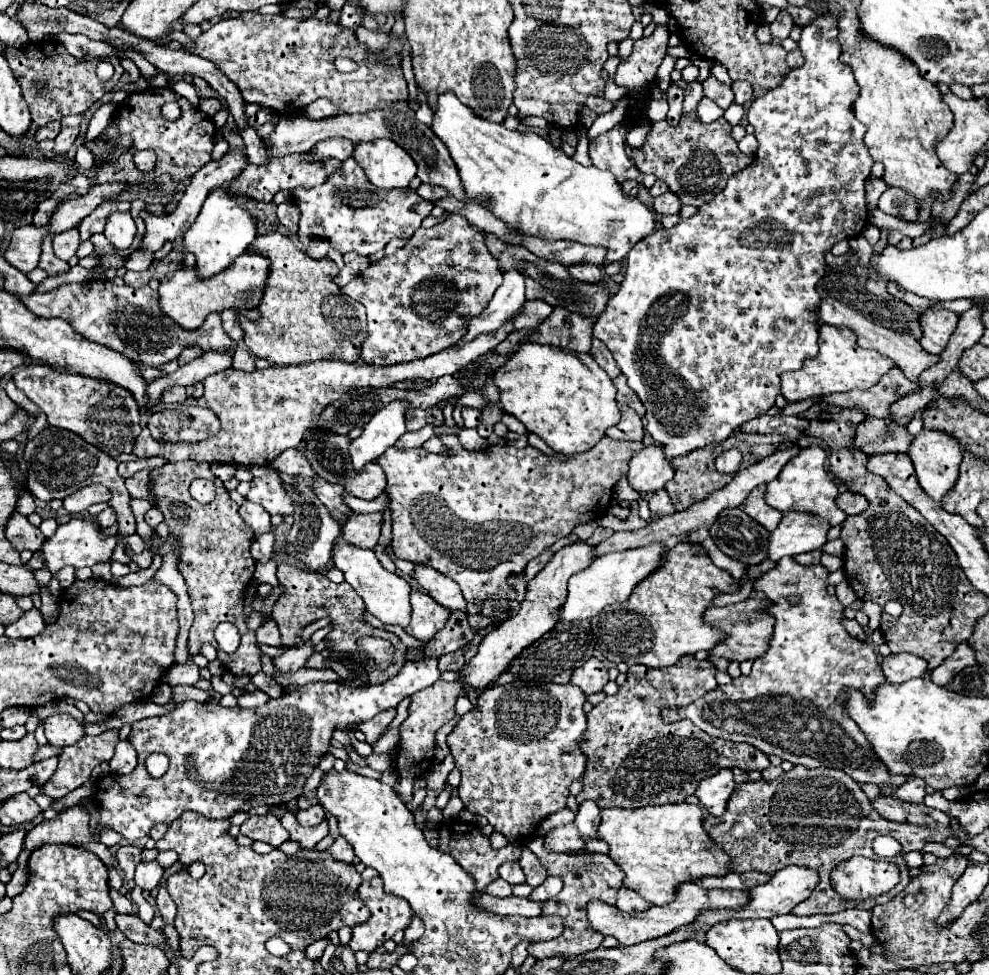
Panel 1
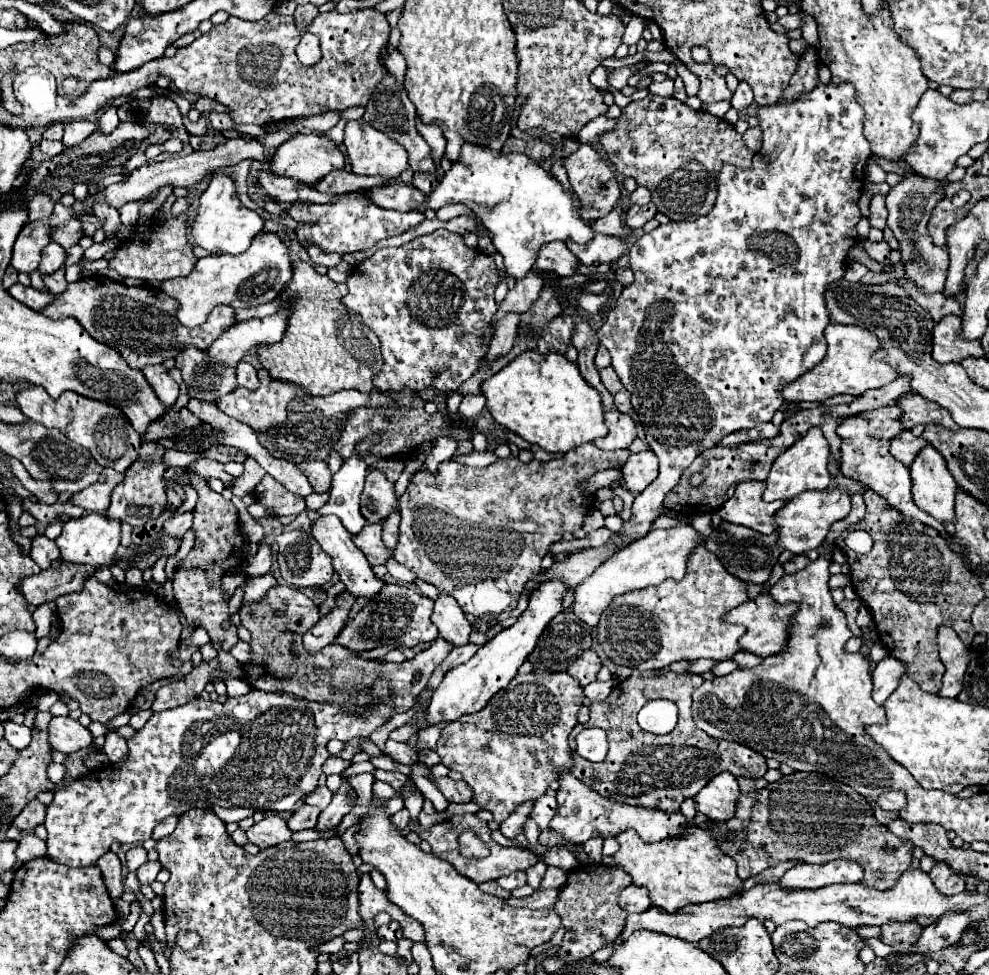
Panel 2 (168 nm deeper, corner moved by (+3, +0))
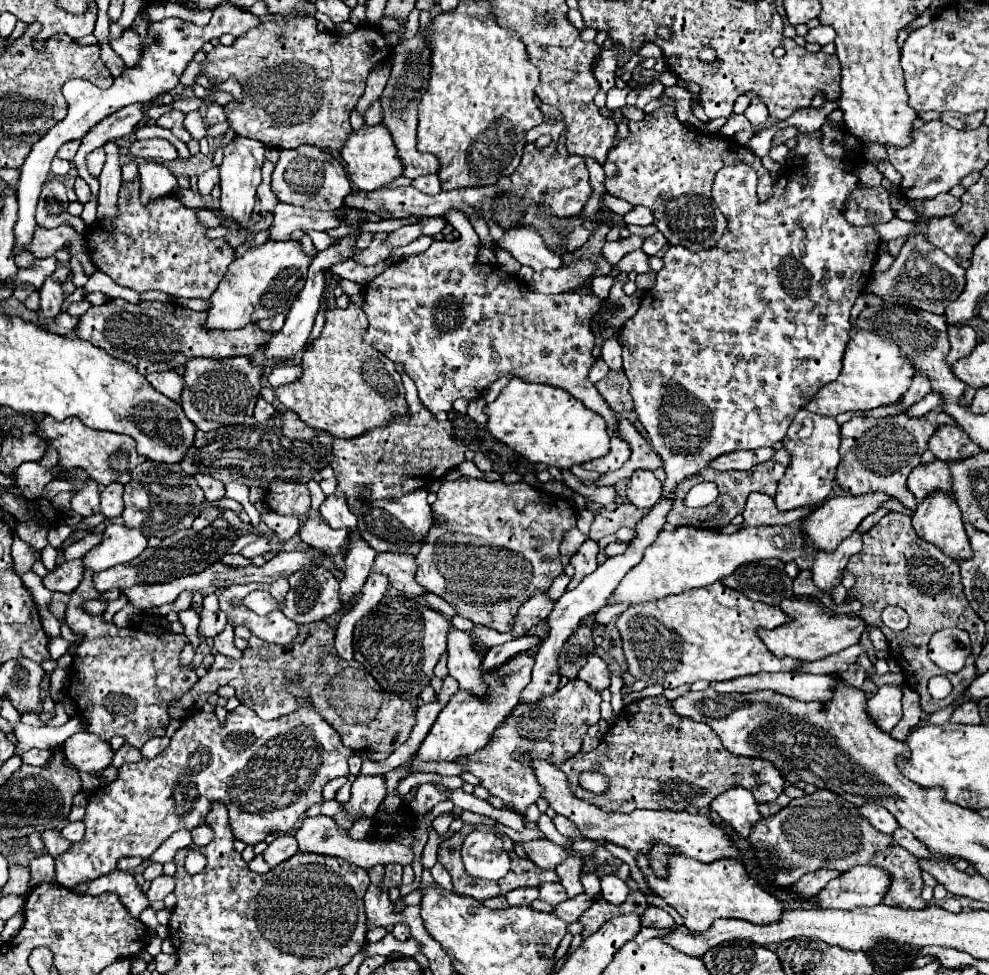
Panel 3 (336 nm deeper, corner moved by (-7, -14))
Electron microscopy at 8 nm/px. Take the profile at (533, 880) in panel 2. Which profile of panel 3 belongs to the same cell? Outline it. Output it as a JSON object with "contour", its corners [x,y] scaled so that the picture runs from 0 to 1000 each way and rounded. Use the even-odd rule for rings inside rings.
{"contour":[[[550,905],[546,907],[546,923],[556,925],[556,927],[566,927],[570,923],[574,923],[572,913],[568,911],[568,907],[560,907],[560,905]]]}

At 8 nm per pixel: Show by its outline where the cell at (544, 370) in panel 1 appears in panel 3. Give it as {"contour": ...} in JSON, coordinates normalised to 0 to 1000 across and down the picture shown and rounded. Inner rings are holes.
{"contour":[[[518,388],[504,408],[491,414],[491,427],[493,427],[491,433],[493,443],[504,453],[522,462],[536,474],[548,474],[552,478],[576,482],[580,476],[590,476],[595,472],[609,470],[617,464],[617,447],[613,445],[613,433],[609,431],[609,427],[605,427],[599,421],[593,421],[580,406],[560,396],[536,394],[536,392],[528,392],[526,388]]]}

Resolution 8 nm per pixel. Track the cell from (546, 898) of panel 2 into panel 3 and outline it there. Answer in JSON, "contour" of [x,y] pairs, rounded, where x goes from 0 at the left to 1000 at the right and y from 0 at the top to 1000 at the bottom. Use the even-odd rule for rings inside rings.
{"contour":[[[586,917],[586,919],[582,919],[582,921],[576,921],[576,923],[568,925],[568,927],[564,927],[562,933],[560,933],[560,937],[562,937],[566,944],[570,944],[572,948],[578,948],[578,946],[582,946],[582,944],[588,939],[588,935],[593,935],[593,931],[597,931],[599,925],[601,925],[599,919]]]}

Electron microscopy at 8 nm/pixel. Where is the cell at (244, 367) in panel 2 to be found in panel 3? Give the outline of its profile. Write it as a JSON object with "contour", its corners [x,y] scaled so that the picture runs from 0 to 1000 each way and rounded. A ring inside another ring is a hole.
{"contour":[[[265,408],[259,412],[257,429],[259,429],[259,433],[261,433],[261,435],[265,435],[267,431],[271,431],[271,429],[273,429],[273,427],[277,427],[277,425],[279,425],[279,418],[277,418],[275,414],[271,414],[271,412],[269,412],[269,410],[265,410]]]}

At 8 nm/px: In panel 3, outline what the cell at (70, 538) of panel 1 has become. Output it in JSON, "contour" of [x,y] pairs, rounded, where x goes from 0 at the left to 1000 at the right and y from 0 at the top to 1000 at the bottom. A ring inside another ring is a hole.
{"contour":[[[111,537],[105,546],[101,560],[93,562],[85,572],[85,581],[101,587],[117,578],[127,578],[142,570],[150,560],[150,552],[138,542],[127,542],[123,537]]]}

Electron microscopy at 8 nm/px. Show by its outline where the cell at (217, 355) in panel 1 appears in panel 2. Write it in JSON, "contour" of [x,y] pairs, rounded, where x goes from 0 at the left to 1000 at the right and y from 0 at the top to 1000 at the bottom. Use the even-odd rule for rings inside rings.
{"contour":[[[283,318],[271,326],[239,330],[208,359],[208,363],[210,367],[214,367],[214,371],[237,377],[245,369],[245,365],[261,353],[281,351],[289,338],[289,328],[291,320]]]}

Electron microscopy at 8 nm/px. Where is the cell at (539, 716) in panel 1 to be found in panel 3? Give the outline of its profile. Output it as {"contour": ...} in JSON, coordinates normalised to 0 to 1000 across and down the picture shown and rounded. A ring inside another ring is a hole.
{"contour":[[[576,697],[562,712],[552,714],[544,722],[524,722],[516,736],[504,745],[495,761],[477,775],[465,777],[463,784],[485,798],[487,806],[497,814],[510,821],[512,827],[530,833],[548,816],[548,808],[542,802],[540,792],[518,777],[520,771],[530,771],[532,775],[548,777],[556,784],[568,784],[580,773],[586,771],[588,757],[593,749],[607,738],[607,710],[601,710],[588,697]]]}

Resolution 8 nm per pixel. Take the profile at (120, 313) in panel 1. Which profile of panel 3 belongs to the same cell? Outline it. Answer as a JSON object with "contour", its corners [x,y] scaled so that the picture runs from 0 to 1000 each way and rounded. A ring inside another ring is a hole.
{"contour":[[[115,306],[103,314],[93,314],[81,324],[77,345],[107,359],[113,367],[129,371],[146,386],[162,379],[176,379],[186,373],[186,367],[253,365],[257,359],[271,353],[275,345],[275,341],[263,338],[259,332],[251,332],[243,338],[210,338],[206,335],[207,329],[207,320],[190,318],[176,310],[131,312],[123,306]]]}

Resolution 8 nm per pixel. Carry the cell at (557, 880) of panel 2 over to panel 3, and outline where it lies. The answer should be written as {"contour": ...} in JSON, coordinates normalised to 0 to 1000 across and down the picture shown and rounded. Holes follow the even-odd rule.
{"contour":[[[570,870],[572,872],[572,882],[568,882],[564,888],[562,888],[562,894],[566,898],[566,905],[568,909],[572,911],[574,919],[580,921],[584,917],[590,915],[590,909],[586,905],[586,892],[588,892],[588,882],[580,876],[578,870]]]}

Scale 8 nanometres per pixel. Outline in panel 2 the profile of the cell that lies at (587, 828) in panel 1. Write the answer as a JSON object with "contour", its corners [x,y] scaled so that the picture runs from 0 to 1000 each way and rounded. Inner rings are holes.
{"contour":[[[601,855],[601,859],[590,864],[590,872],[597,876],[597,884],[607,884],[607,880],[609,880],[609,864],[611,864],[611,859],[607,855]]]}

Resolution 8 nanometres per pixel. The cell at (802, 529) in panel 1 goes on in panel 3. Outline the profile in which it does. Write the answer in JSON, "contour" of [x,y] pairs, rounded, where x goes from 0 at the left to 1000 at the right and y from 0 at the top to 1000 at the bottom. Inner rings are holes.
{"contour":[[[882,505],[880,509],[845,509],[845,511],[837,511],[831,519],[823,521],[817,531],[813,533],[813,548],[817,554],[821,554],[825,558],[827,564],[835,564],[835,566],[841,566],[845,564],[845,560],[857,552],[866,542],[868,537],[884,527],[894,515],[898,513],[898,509],[892,509],[892,505]]]}

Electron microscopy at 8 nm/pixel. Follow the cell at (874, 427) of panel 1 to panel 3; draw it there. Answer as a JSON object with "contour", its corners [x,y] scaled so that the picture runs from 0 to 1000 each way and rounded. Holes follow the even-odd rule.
{"contour":[[[944,472],[938,478],[930,476],[918,488],[918,501],[926,513],[934,513],[936,509],[950,503],[963,509],[965,505],[963,505],[963,488],[961,488],[959,476],[952,472]]]}

